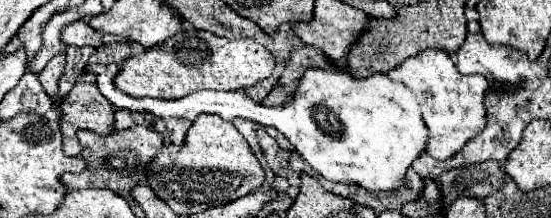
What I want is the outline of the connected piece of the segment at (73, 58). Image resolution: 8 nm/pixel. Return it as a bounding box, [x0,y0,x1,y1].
[59,46,95,94]

